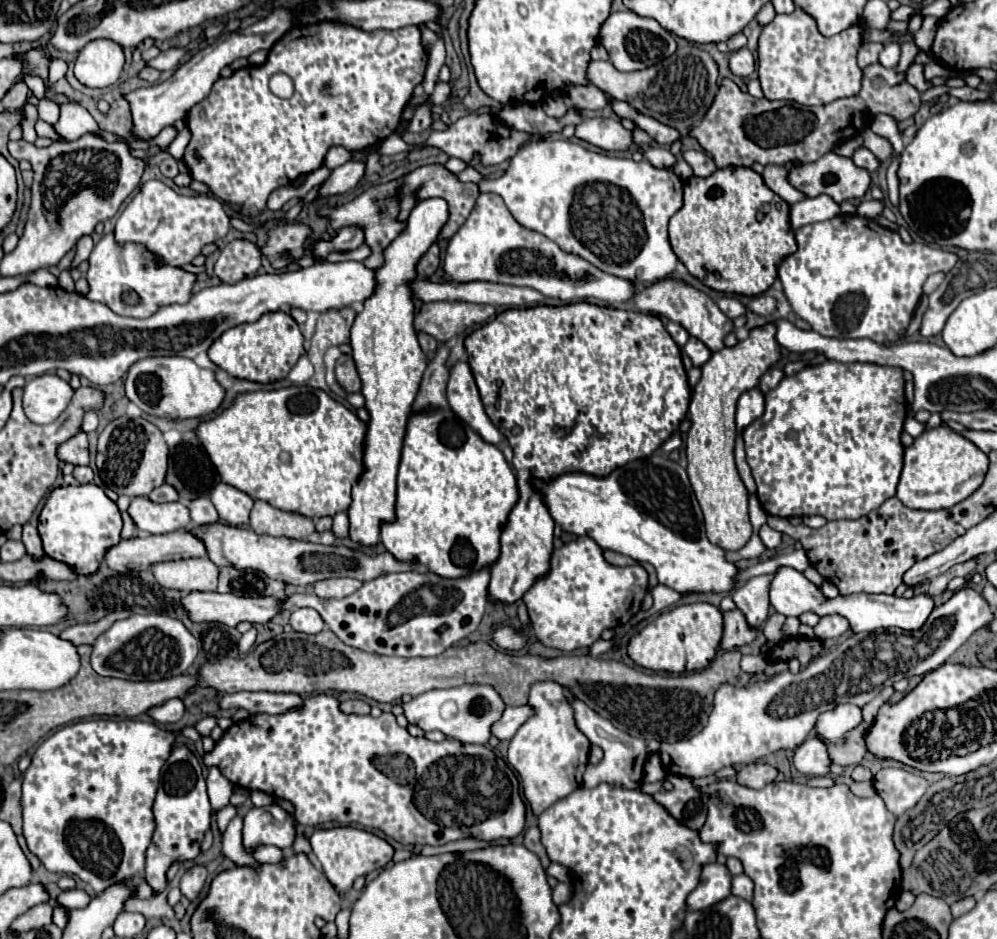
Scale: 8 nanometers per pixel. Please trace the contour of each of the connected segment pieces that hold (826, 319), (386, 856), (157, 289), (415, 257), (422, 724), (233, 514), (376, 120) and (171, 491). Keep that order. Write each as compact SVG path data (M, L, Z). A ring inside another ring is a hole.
M839 214L827 222L807 224L795 232L797 252L779 266L783 292L793 308L811 328L827 338L871 338L873 342L895 342L911 322L911 316L923 294L923 282L935 272L949 272L957 256L931 248L927 244L905 244L901 236L883 228L877 220L857 214Z
M351 826L315 830L309 842L313 846L313 854L323 866L327 880L335 886L337 892L347 892L353 886L353 880L357 876L367 876L373 870L385 868L393 860L393 852L395 852L387 840L375 836L373 832L351 828Z
M105 234L93 248L89 256L89 270L87 270L89 294L93 302L101 302L109 306L119 316L133 316L133 318L149 318L161 306L169 304L187 304L197 276L171 264L157 264L155 254L149 252L143 244L127 242L119 244L115 234Z
M429 198L413 206L407 218L407 230L391 242L385 250L385 264L375 270L375 294L363 304L363 310L357 314L355 326L351 328L353 358L363 382L361 394L365 396L365 408L371 416L365 436L365 472L353 486L353 504L347 510L351 522L349 538L361 546L377 546L381 542L381 526L395 522L395 486L403 438L411 404L427 366L413 330L413 300L407 284L417 276L415 264L429 250L431 242L435 242L447 218L447 202L441 198Z
M467 684L447 690L429 690L427 694L415 696L411 702L403 704L403 714L409 720L409 724L415 724L425 732L439 730L447 738L455 738L465 744L487 744L487 740L491 738L491 722L499 720L503 710L503 700L487 684Z
M217 484L211 492L211 502L219 512L219 518L231 526L245 526L249 522L249 512L253 500L229 484Z
M339 22L297 26L271 48L263 66L245 66L235 70L229 78L219 78L209 96L187 112L187 128L193 136L185 148L183 164L189 168L191 178L205 182L223 202L243 206L243 218L253 218L265 210L267 198L275 188L289 186L299 176L321 168L331 146L361 150L391 136L399 128L403 108L413 88L423 82L427 52L421 46L419 28L407 26L391 32L397 40L397 48L379 54L379 42L385 34L385 30L363 32ZM277 72L289 74L295 82L295 94L287 100L273 96L269 90L269 78Z
M163 484L163 486L155 488L149 494L149 500L153 500L153 502L177 502L179 500L179 494L177 494L177 490L173 486Z

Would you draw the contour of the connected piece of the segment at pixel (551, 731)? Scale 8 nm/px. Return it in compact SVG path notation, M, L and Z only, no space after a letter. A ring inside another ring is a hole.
M535 682L535 686L531 686L527 706L533 708L533 714L511 738L507 760L519 772L523 782L523 794L533 814L539 816L551 804L569 796L581 786L591 742L577 728L573 708L567 702L567 696L559 684Z

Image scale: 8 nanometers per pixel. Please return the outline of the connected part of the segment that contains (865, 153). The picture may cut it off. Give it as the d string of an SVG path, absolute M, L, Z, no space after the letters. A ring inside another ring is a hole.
M861 146L861 148L857 148L857 150L853 152L851 160L855 162L855 166L865 168L865 170L869 170L869 172L873 172L873 170L877 170L877 168L879 168L877 158L875 158L867 148L863 148L863 146Z

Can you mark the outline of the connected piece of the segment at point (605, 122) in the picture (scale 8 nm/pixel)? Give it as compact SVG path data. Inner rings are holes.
M587 118L577 124L575 136L609 152L621 152L633 144L631 130L623 128L621 120L613 118Z

